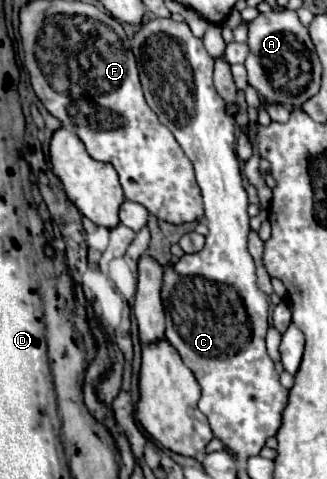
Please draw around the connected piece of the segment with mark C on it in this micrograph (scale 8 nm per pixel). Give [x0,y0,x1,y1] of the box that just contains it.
[132,18,288,462]

